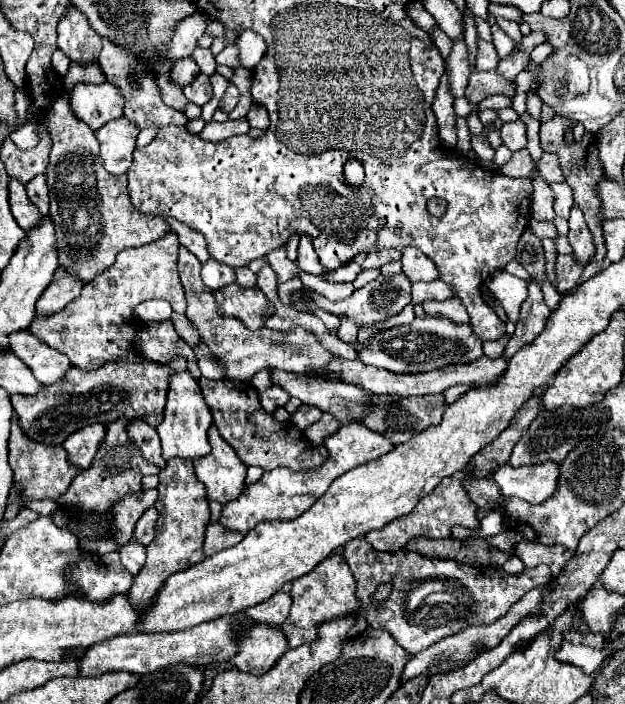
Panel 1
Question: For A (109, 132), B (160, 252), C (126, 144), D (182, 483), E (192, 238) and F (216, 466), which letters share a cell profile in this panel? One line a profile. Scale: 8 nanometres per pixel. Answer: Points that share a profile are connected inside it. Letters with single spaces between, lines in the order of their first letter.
A C
B
D
E
F

